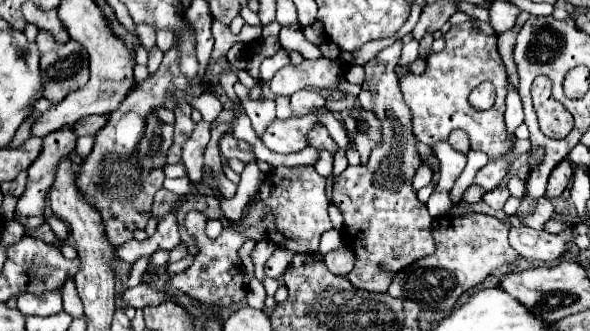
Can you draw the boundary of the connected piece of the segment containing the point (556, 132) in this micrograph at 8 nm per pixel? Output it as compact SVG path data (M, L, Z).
M536 77L532 85L532 103L538 115L540 131L552 139L562 139L572 129L572 115L550 95L550 79Z

